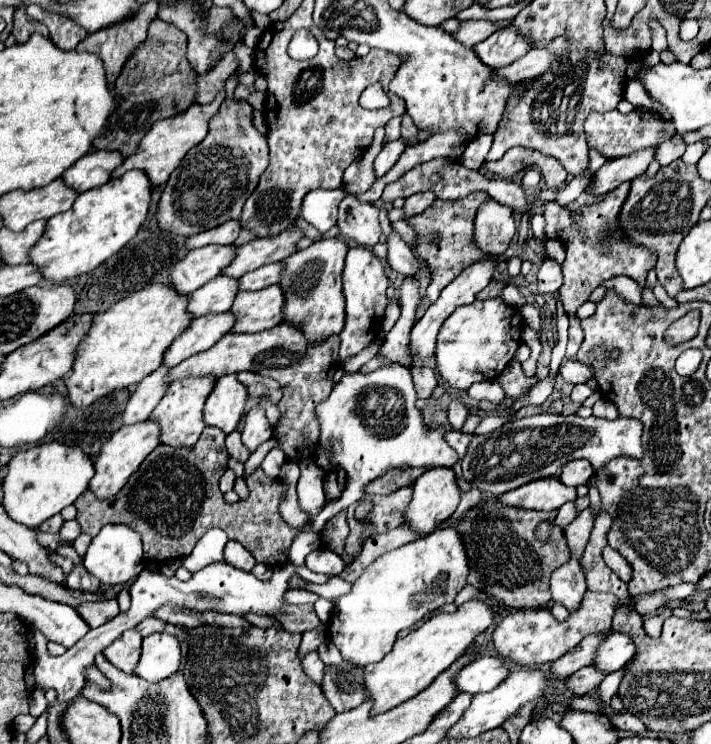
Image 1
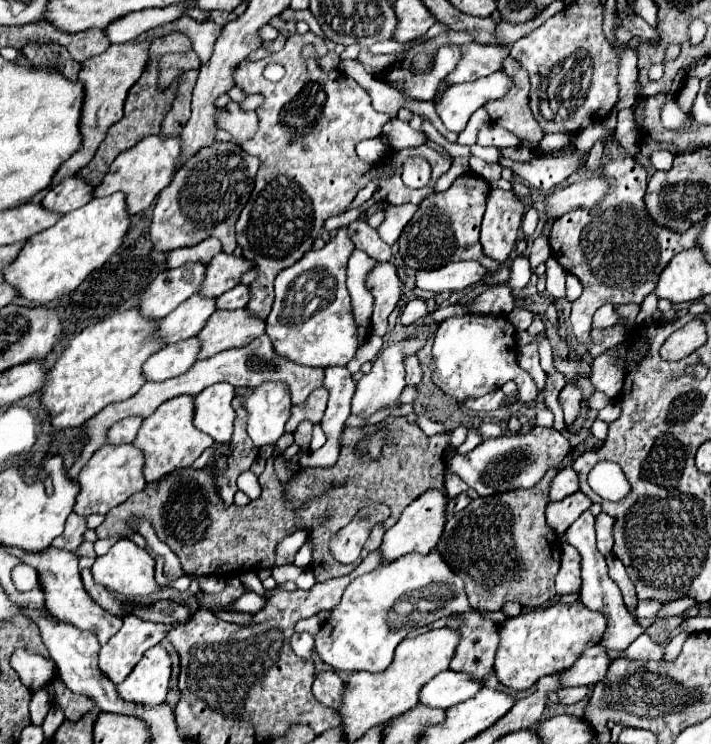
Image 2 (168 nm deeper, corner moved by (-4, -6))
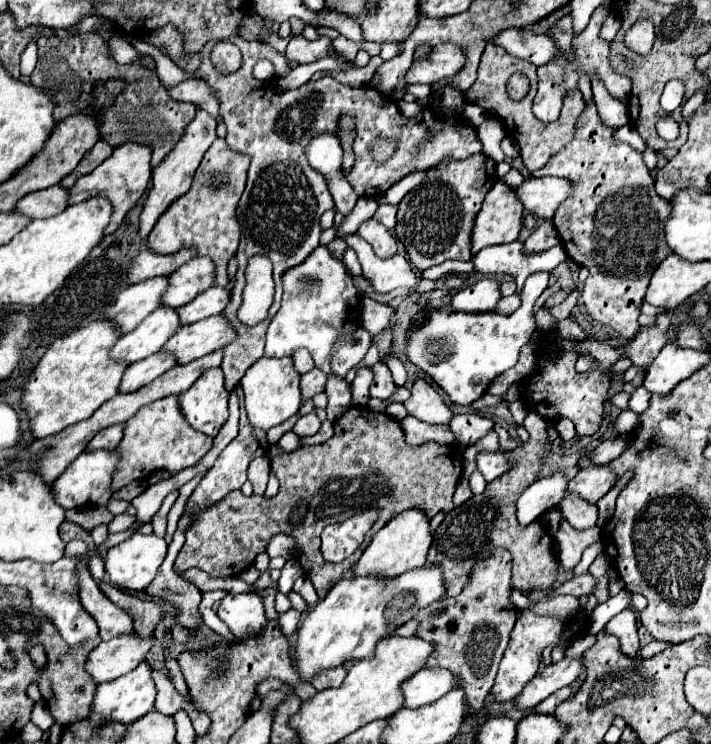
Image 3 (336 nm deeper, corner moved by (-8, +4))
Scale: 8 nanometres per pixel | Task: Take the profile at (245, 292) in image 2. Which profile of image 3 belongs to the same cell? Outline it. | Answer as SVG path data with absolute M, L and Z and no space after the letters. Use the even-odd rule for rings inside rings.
M209 288L205 292L197 294L189 304L177 308L179 324L185 326L185 324L193 324L197 320L219 314L225 308L225 304L229 302L229 292L231 290L225 290L225 288Z

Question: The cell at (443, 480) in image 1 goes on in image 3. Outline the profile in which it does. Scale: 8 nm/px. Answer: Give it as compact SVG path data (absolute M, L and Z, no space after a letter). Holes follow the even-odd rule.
M421 510L403 512L373 536L371 544L363 550L361 558L353 564L353 578L369 576L369 574L377 574L381 578L383 576L395 578L413 568L421 568L425 564L429 544L431 544L431 532L429 532L429 520L425 518L425 514Z

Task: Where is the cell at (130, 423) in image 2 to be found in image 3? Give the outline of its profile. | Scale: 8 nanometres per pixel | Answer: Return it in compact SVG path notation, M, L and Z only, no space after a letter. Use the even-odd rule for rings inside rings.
M115 424L115 426L109 426L105 430L101 430L91 442L89 446L85 448L85 452L91 452L91 450L113 450L119 442L121 442L121 436L123 436L123 424Z

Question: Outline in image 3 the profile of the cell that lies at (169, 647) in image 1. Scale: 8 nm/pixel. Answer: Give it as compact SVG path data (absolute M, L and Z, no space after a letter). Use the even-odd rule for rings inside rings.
M143 660L133 672L125 674L121 680L113 680L113 684L97 686L91 712L89 712L89 722L95 728L111 724L111 722L131 724L133 720L139 720L147 712L153 710L153 700L155 700L155 688L153 688L153 678L151 678L151 666Z

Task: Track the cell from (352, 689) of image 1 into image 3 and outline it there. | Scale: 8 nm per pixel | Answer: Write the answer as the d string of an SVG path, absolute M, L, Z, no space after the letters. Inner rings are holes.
M337 666L337 668L331 668L329 672L319 672L315 678L313 678L313 688L315 690L325 690L325 688L337 688L347 676L347 670L343 666Z

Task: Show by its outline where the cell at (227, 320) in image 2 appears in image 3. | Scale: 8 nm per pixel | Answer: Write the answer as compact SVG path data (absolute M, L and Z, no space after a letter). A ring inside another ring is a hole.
M217 314L205 320L199 320L195 324L181 326L161 348L161 352L169 352L175 356L177 364L189 364L197 358L203 358L233 338L233 328L229 328L229 322Z

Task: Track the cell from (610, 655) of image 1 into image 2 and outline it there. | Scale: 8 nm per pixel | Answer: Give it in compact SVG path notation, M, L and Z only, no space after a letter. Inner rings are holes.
M597 644L585 650L585 654L581 654L581 658L565 672L563 686L593 686L595 682L605 680L609 664L611 658L607 654L607 648Z

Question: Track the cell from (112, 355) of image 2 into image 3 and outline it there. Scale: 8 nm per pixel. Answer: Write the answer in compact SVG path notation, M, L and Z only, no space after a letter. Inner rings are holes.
M95 320L49 346L27 378L21 396L21 408L29 416L33 438L53 436L63 428L89 418L103 402L119 392L119 382L127 364L113 364L113 360L109 360L109 350L117 338L117 330L107 324L107 320Z

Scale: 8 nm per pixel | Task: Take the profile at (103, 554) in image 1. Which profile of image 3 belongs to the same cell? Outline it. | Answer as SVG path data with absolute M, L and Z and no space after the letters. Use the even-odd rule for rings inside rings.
M135 532L111 548L105 558L105 572L113 586L123 590L145 590L157 574L167 552L167 542L155 534Z

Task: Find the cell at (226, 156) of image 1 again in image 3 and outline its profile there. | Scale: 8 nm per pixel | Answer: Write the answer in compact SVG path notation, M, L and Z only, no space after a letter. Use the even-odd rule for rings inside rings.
M215 140L211 148L205 152L191 190L175 200L167 210L165 216L159 220L159 224L153 228L153 232L147 238L147 246L151 252L157 254L173 254L181 248L195 248L197 256L209 256L215 264L215 282L217 286L227 286L227 262L231 256L235 256L241 228L235 218L237 202L241 198L241 192L245 188L247 180L247 168L249 168L249 156L237 156L235 152L229 152L229 146L225 140Z

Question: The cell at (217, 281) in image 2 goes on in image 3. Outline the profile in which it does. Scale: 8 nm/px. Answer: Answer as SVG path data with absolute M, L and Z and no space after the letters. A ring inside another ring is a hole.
M193 258L169 274L169 286L161 296L161 306L179 308L199 292L211 288L213 280L213 262L209 258Z

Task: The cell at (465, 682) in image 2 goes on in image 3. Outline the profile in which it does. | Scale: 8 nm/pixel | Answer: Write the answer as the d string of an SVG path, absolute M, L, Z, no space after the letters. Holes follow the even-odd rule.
M423 668L415 672L405 684L401 684L403 692L403 708L419 708L431 704L433 700L445 696L457 686L453 674L443 668Z

